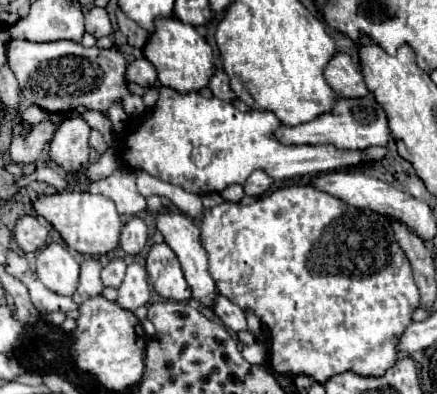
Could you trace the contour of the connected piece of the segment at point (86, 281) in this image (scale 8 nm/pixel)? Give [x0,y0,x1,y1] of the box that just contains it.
[74,257,104,305]

